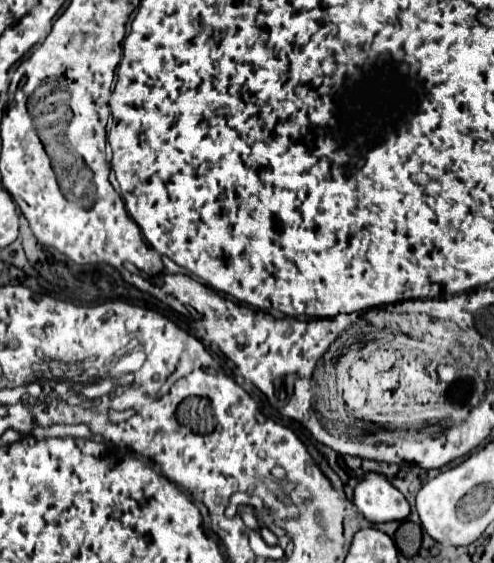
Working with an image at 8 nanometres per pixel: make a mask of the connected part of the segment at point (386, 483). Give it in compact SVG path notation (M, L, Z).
M367 472L355 486L353 502L369 522L405 520L409 504L405 496L391 484L391 480L377 472Z

